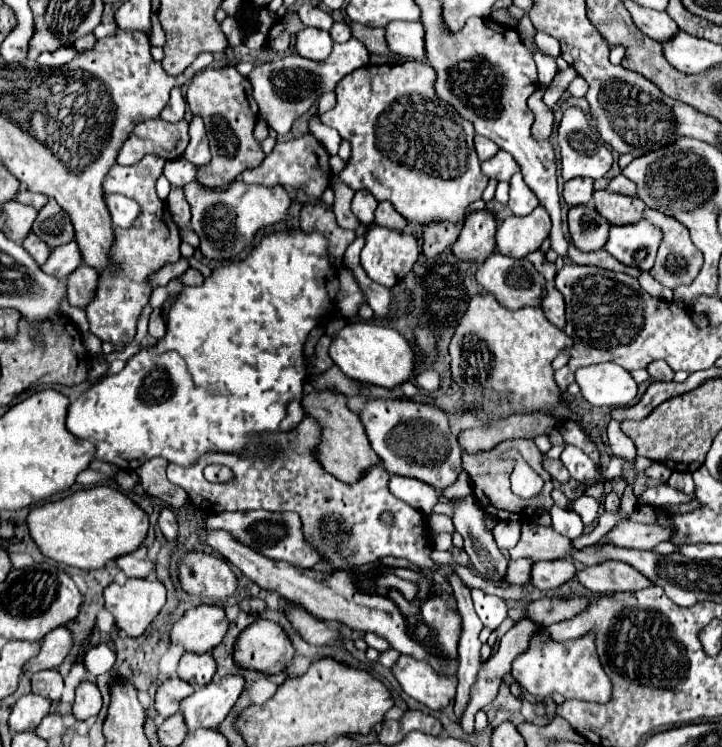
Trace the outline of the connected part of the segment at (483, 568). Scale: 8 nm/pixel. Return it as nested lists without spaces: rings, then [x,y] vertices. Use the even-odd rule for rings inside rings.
[[[473,495],[453,499],[453,525],[455,531],[465,539],[465,553],[471,559],[473,569],[489,581],[501,583],[507,567],[507,559],[497,551],[491,529],[485,525],[485,511]]]

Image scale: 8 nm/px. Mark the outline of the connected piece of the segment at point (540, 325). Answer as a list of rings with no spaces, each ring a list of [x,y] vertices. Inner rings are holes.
[[[477,293],[471,297],[453,337],[449,343],[449,355],[451,355],[451,373],[453,381],[459,383],[463,389],[463,399],[469,409],[475,409],[479,419],[491,419],[495,415],[507,417],[513,411],[545,411],[549,413],[551,407],[555,407],[561,399],[561,393],[557,389],[557,383],[553,381],[553,367],[551,361],[571,345],[573,341],[555,325],[547,321],[543,311],[539,307],[523,307],[517,311],[511,311],[503,307],[493,295],[489,293]],[[485,347],[491,355],[491,359],[485,359]]]

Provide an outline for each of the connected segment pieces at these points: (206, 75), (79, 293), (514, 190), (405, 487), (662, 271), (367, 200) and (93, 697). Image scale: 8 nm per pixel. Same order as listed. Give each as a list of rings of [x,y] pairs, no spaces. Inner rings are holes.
[[[235,65],[213,67],[197,73],[185,93],[185,101],[193,115],[201,117],[207,129],[207,139],[211,145],[211,163],[197,169],[197,181],[207,187],[219,187],[233,181],[239,173],[249,167],[257,167],[263,161],[261,145],[253,137],[253,127],[257,121],[257,103],[251,95],[251,83],[243,77]]]
[[[79,265],[67,279],[67,301],[73,307],[85,307],[97,289],[99,273],[93,267]]]
[[[515,173],[511,179],[511,203],[507,203],[513,215],[527,215],[537,207],[537,197],[525,185],[523,175]]]
[[[391,475],[389,479],[389,491],[405,501],[407,505],[415,507],[421,513],[431,513],[431,507],[437,503],[439,495],[433,487],[423,485],[417,479],[409,479],[409,477],[399,477],[399,475]]]
[[[645,209],[645,219],[653,221],[663,231],[663,241],[657,251],[657,261],[655,261],[653,269],[649,271],[651,277],[657,279],[667,289],[675,289],[679,285],[689,285],[697,277],[697,273],[701,271],[703,257],[701,257],[701,251],[697,251],[697,247],[691,243],[689,231],[685,229],[685,225],[681,225],[673,217],[665,217],[663,213],[657,213],[655,209]]]
[[[357,191],[355,197],[353,197],[353,203],[351,203],[351,209],[363,225],[371,225],[373,217],[375,217],[377,201],[371,197],[369,191]]]
[[[83,681],[77,687],[75,703],[73,703],[73,717],[79,721],[87,721],[101,711],[101,693],[95,683]]]

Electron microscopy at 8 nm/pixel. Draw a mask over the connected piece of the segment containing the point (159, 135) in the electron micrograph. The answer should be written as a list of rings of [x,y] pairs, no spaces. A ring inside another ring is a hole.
[[[161,119],[141,121],[129,139],[123,143],[117,163],[119,165],[135,165],[145,155],[157,155],[163,159],[177,159],[183,155],[189,135],[187,121],[179,121],[177,125],[169,125]]]

